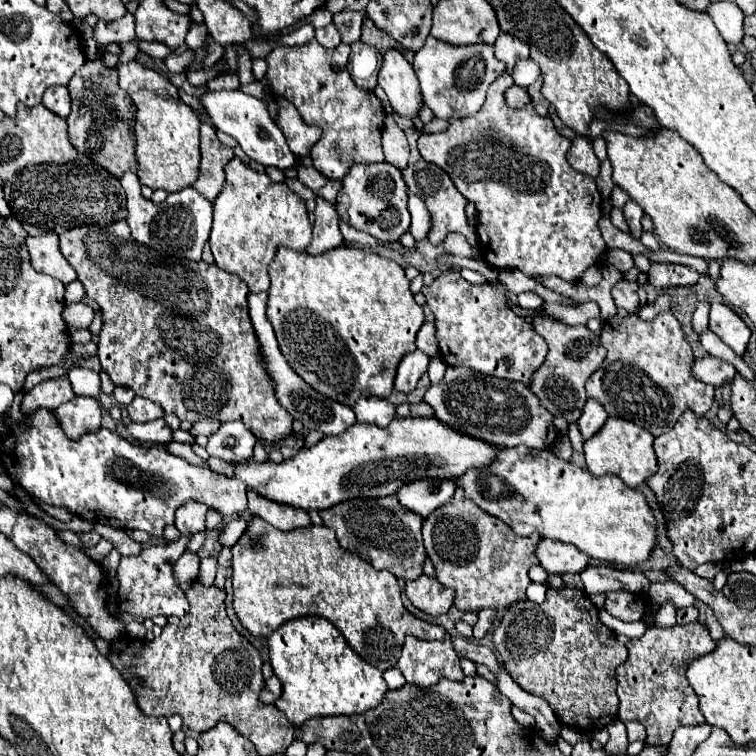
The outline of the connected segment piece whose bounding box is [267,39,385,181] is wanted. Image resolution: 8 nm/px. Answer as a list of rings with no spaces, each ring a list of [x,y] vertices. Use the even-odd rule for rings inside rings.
[[[313,39],[297,47],[277,45],[267,55],[267,77],[273,93],[291,101],[305,123],[321,129],[321,139],[311,149],[311,159],[323,175],[335,181],[341,181],[357,163],[383,161],[381,131],[385,111],[373,91],[363,91],[353,83],[347,71],[349,53],[351,49],[347,43],[325,49]],[[333,63],[339,67],[337,71],[333,71]],[[323,107],[327,107],[327,121],[323,119]]]

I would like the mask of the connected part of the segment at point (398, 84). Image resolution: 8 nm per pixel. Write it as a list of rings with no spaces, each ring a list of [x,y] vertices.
[[[387,51],[379,71],[379,85],[389,97],[393,111],[401,117],[415,119],[423,107],[419,79],[401,51]]]

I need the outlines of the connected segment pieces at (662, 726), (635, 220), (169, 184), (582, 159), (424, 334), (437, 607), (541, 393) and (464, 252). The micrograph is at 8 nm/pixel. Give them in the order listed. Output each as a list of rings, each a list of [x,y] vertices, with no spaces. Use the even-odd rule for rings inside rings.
[[[699,621],[689,623],[689,625],[673,625],[673,627],[647,627],[645,635],[641,639],[633,639],[629,645],[629,657],[623,665],[617,667],[615,679],[617,679],[617,697],[621,699],[619,705],[619,719],[623,723],[627,721],[639,721],[647,729],[647,739],[645,743],[649,745],[667,745],[673,737],[673,731],[681,725],[699,725],[705,721],[699,709],[699,699],[685,679],[685,669],[693,659],[699,659],[701,655],[713,653],[715,651],[715,641],[711,639],[709,631],[705,625]]]
[[[631,199],[625,203],[625,207],[623,207],[623,213],[625,213],[625,219],[627,219],[627,223],[629,223],[629,227],[631,227],[631,235],[635,237],[635,239],[639,239],[641,237],[641,217],[643,217],[643,211],[641,211],[641,207],[637,207],[637,203],[633,203]]]
[[[135,59],[119,65],[117,69],[119,69],[119,87],[129,93],[129,97],[133,99],[133,103],[137,107],[135,155],[137,155],[137,177],[139,177],[141,185],[147,185],[153,191],[163,189],[167,193],[175,193],[183,187],[193,185],[197,181],[199,161],[201,161],[201,155],[199,155],[199,125],[201,125],[201,121],[199,121],[197,113],[181,101],[177,87],[167,77],[159,75],[157,71],[137,63]]]
[[[575,137],[571,141],[571,147],[567,151],[567,161],[575,171],[585,173],[591,179],[595,179],[599,175],[599,159],[593,151],[591,141],[587,141],[583,137]]]
[[[423,323],[423,327],[417,333],[415,343],[417,343],[417,349],[423,351],[425,355],[429,355],[429,357],[439,355],[439,345],[437,345],[437,339],[435,339],[435,325],[433,323]]]
[[[421,575],[415,581],[405,583],[405,595],[413,603],[413,607],[421,609],[427,615],[439,617],[445,615],[455,599],[455,591],[443,587],[437,579]]]
[[[537,317],[533,321],[533,329],[547,341],[549,353],[543,365],[533,373],[531,389],[553,417],[565,417],[567,423],[577,423],[587,401],[585,381],[601,367],[605,359],[605,347],[601,345],[599,335],[591,333],[585,325],[571,327],[551,317]]]
[[[449,233],[443,241],[445,251],[451,255],[459,255],[459,257],[469,257],[469,259],[477,259],[481,253],[477,247],[471,247],[467,243],[467,239],[461,233]]]

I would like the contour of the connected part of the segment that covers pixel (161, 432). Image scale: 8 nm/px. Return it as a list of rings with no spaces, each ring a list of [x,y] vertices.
[[[155,419],[149,423],[129,423],[127,431],[133,439],[143,441],[143,443],[163,445],[163,443],[171,441],[171,429],[163,419]]]

